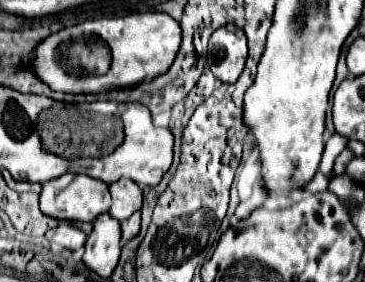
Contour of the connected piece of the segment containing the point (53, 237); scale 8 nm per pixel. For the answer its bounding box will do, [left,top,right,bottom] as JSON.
[50,225,86,251]

